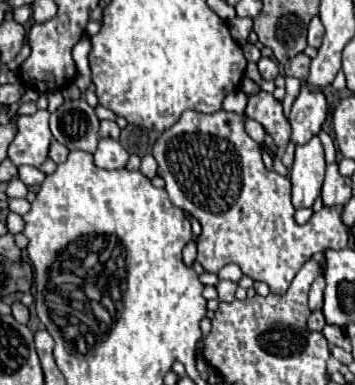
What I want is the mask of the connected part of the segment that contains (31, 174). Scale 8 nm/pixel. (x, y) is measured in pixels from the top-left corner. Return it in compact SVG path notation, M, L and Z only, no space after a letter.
M19 166L19 178L23 180L23 184L33 188L33 186L39 186L45 180L45 174L35 166Z

